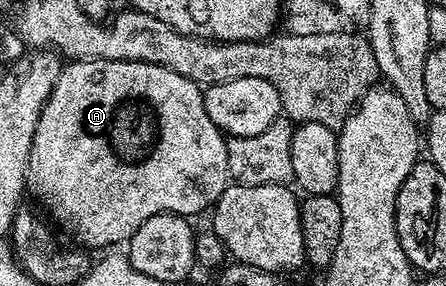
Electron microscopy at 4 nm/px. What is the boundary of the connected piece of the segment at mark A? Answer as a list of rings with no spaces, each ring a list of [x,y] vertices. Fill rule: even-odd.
[[[77,59],[63,64],[58,81],[52,87],[50,97],[38,117],[38,127],[34,129],[26,187],[30,195],[33,195],[48,210],[47,218],[57,228],[60,226],[66,234],[73,235],[81,243],[77,243],[81,248],[108,247],[104,249],[112,249],[115,248],[112,247],[115,243],[127,244],[138,229],[138,225],[142,225],[142,221],[150,221],[150,217],[161,213],[187,213],[192,216],[199,211],[207,212],[220,200],[222,193],[229,186],[228,139],[224,132],[219,131],[214,125],[214,121],[210,121],[206,113],[201,84],[182,77],[182,73],[174,73],[174,69],[166,69],[162,65],[150,65],[142,61]]]

